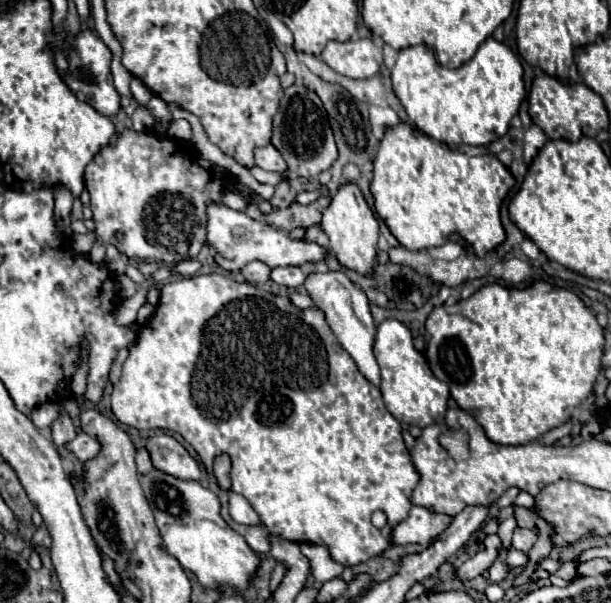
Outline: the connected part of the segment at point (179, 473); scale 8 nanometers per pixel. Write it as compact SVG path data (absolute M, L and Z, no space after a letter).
M154 435L146 441L146 449L150 453L152 465L178 479L200 479L200 467L198 463L190 457L190 453L170 435Z

